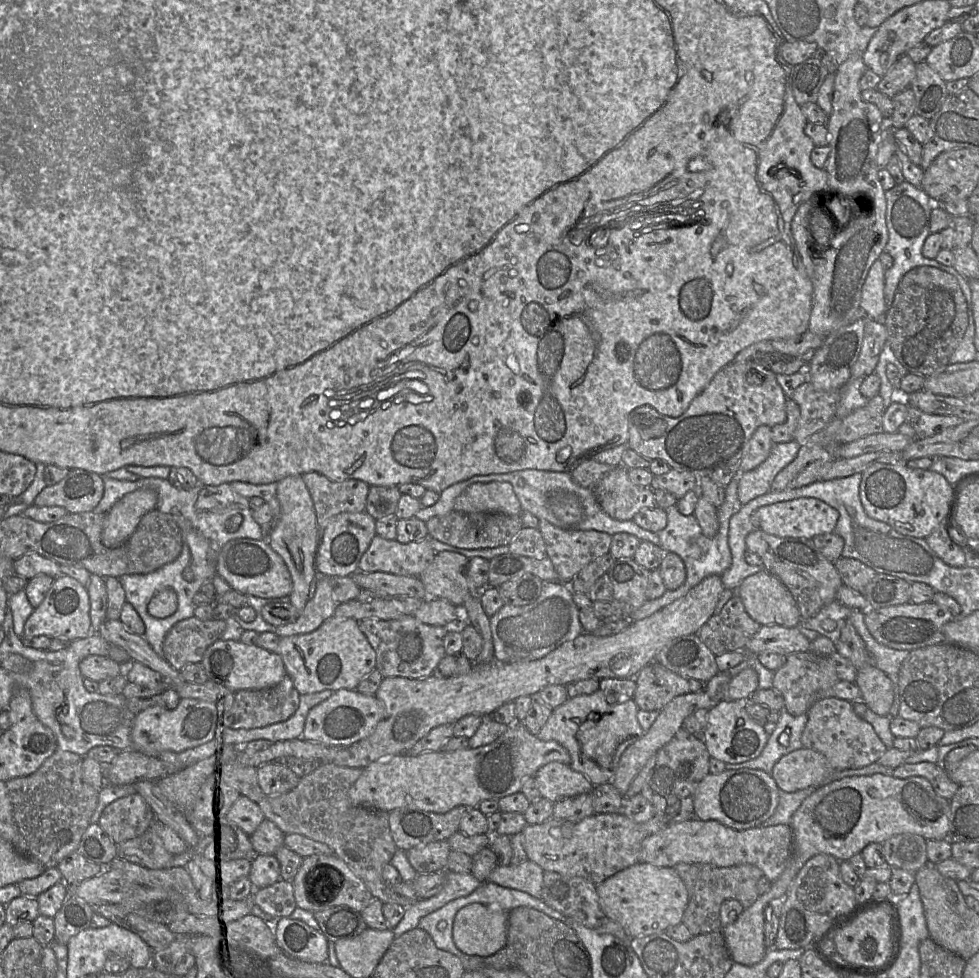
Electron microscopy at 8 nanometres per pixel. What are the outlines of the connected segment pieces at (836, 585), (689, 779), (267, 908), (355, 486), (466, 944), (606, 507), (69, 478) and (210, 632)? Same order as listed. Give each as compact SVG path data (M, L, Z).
M756 529L748 534L745 542L746 550L760 557L763 569L777 577L789 590L802 620L815 617L824 606L835 601L838 589L843 586L841 577L833 562L817 549L811 539L778 537Z
M680 728L654 756L655 766L647 776L640 792L653 806L654 815L663 818L668 825L696 819L694 815L695 791L699 782L710 773L711 756L702 737L697 737Z
M284 879L259 889L255 904L273 917L290 917L297 908L293 883Z
M308 472L301 477L311 494L321 529L330 518L342 512L365 511L370 486L364 481L348 479L335 482L318 472Z
M473 903L461 908L453 921L453 941L467 955L487 957L507 943L508 913L496 906Z
M615 466L592 489L602 511L617 520L631 520L640 510L655 508L651 487L633 484L627 470Z
M70 469L58 483L46 486L35 498L36 506L61 506L68 513L94 512L104 493L101 474Z
M222 618L181 620L167 632L161 656L177 671L186 664L201 663L207 648L222 639L226 627Z

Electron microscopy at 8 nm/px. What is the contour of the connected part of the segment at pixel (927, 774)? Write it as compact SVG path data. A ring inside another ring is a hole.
M931 762L901 764L893 769L893 776L897 778L908 778L912 776L923 777L929 781L939 796L948 801L952 799L959 787L958 784L949 778L941 765Z

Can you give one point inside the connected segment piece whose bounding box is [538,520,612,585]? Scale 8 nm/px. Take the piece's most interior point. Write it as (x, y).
(569, 550)

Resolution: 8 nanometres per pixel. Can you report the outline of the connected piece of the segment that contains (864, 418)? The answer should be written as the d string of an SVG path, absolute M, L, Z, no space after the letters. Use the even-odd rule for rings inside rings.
M880 395L868 399L866 405L843 418L833 419L823 430L839 445L883 432L884 401Z

